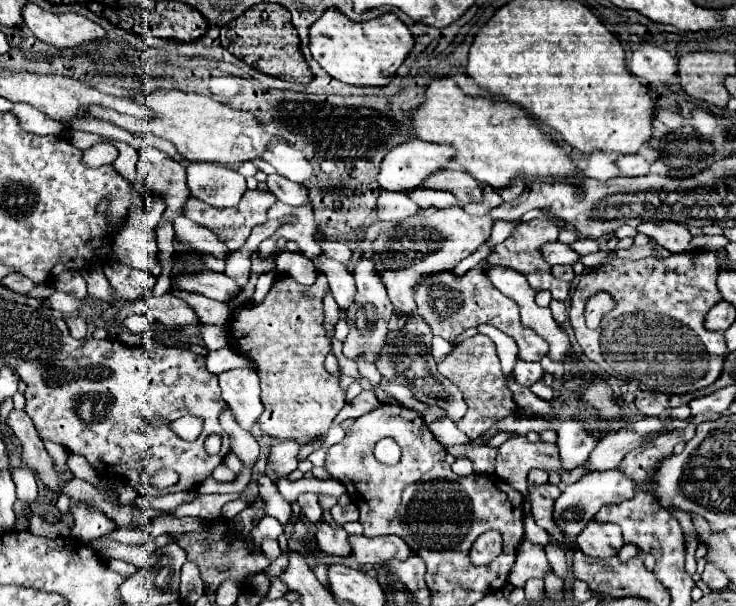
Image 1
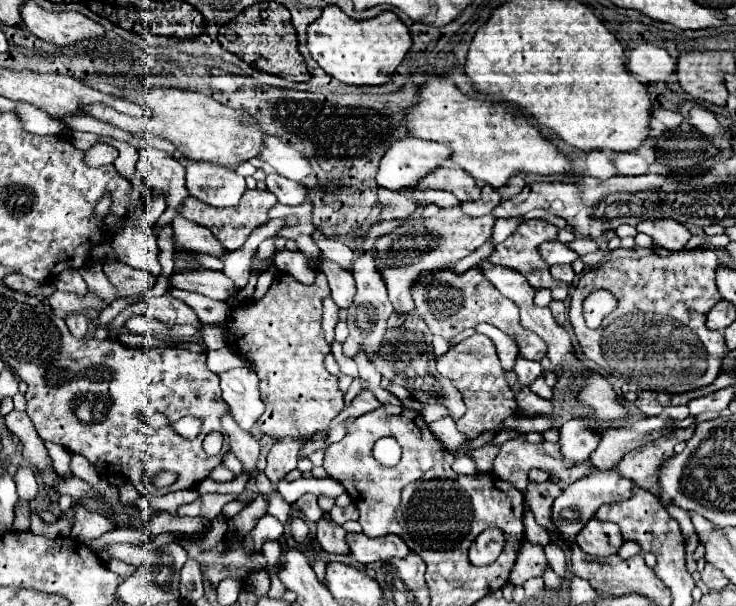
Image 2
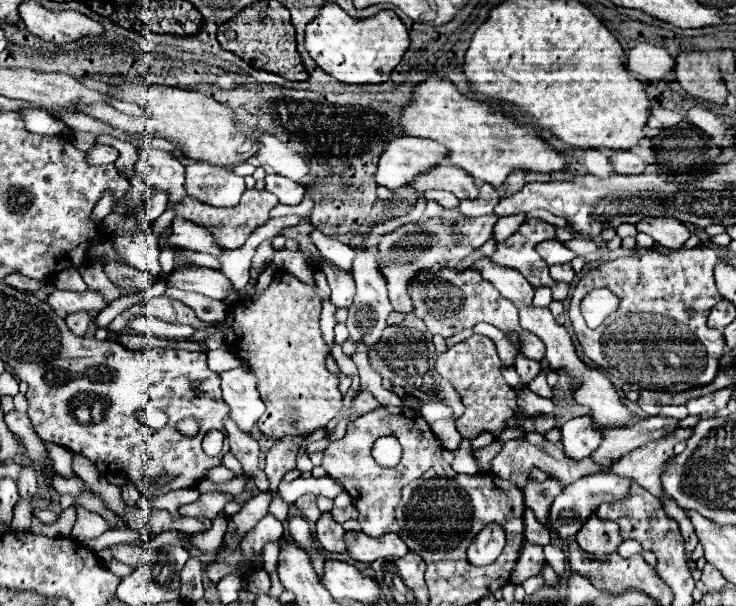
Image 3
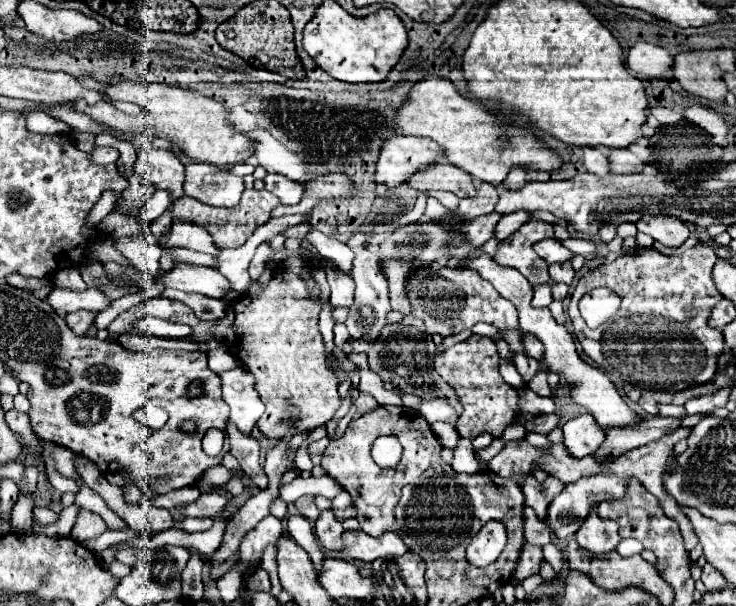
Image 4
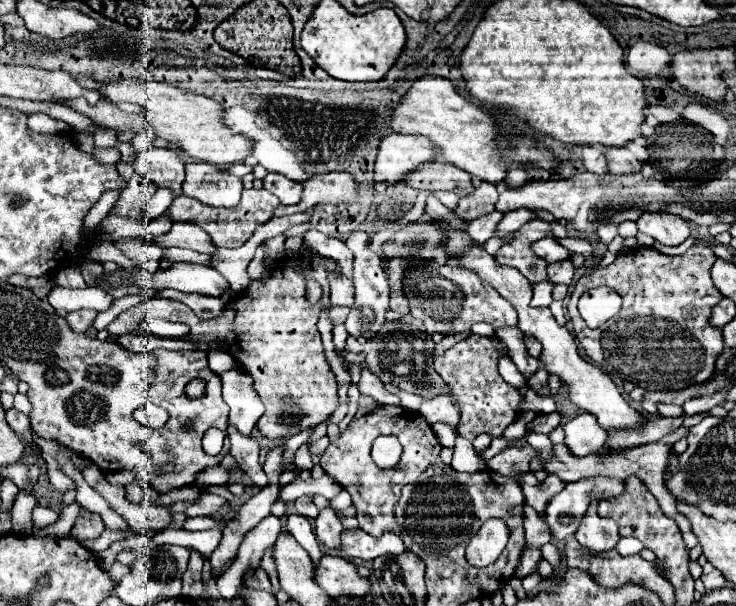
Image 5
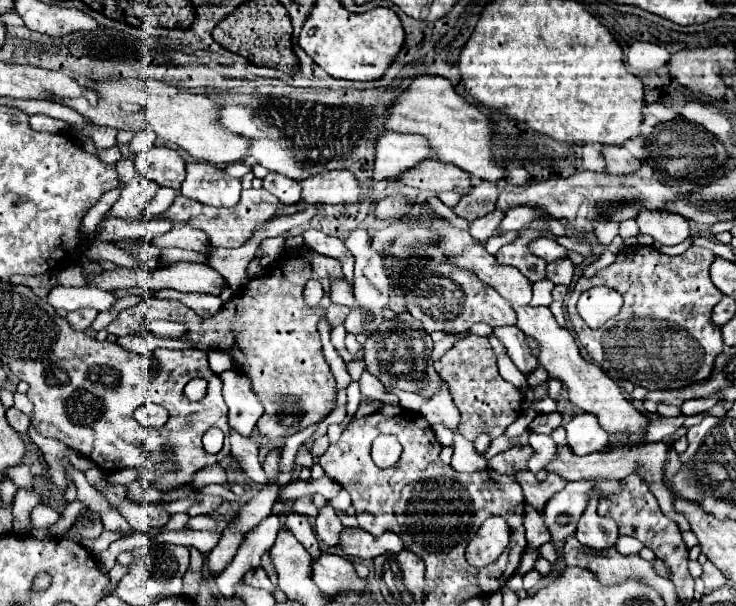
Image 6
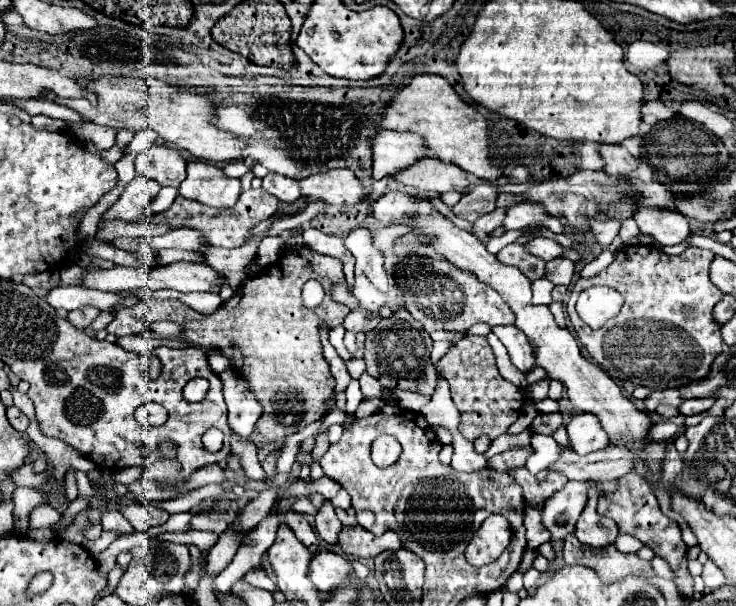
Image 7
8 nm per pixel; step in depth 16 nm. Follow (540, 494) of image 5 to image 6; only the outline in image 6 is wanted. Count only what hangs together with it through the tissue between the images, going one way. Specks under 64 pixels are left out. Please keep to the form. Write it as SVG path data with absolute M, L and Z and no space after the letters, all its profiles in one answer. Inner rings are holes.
M528 470L516 472L514 476L516 476L516 482L524 488L526 504L530 504L530 506L532 506L534 510L538 510L540 514L542 514L542 510L544 510L544 504L546 504L556 492L560 492L560 490L564 488L564 484L566 484L566 480L560 478L560 476L554 474L554 472L550 472L544 482L538 482L538 480L534 478L534 474L528 472Z

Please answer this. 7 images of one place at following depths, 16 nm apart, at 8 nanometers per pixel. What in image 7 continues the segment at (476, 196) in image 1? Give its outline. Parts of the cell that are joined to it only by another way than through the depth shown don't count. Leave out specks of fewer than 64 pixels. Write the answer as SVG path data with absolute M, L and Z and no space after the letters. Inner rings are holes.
M436 158L420 160L420 164L414 164L412 168L408 168L408 172L400 172L400 176L396 176L394 182L428 192L454 190L460 194L468 194L470 186L468 174L462 168L440 162Z

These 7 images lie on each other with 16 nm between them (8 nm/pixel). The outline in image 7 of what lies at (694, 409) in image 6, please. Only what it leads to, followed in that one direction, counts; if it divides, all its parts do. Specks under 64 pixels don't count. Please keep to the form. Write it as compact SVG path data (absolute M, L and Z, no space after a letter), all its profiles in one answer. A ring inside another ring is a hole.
M710 396L710 398L698 398L698 400L686 400L682 406L680 406L680 412L682 414L700 414L700 412L706 412L712 408L716 396Z

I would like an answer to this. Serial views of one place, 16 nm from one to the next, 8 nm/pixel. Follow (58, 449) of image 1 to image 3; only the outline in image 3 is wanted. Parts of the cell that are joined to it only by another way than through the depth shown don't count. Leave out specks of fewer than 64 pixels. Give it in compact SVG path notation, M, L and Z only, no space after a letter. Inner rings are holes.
M46 442L46 448L48 448L48 454L54 462L54 470L66 478L72 478L74 472L72 472L72 452L68 452L64 446L58 446L58 444L52 444L52 442Z

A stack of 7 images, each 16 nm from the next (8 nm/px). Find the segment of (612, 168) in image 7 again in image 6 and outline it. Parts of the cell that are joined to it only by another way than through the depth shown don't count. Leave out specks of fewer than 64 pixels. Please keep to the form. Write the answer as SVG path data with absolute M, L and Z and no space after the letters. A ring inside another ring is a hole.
M604 146L604 156L608 174L632 174L642 164L642 160L636 160L626 146Z

